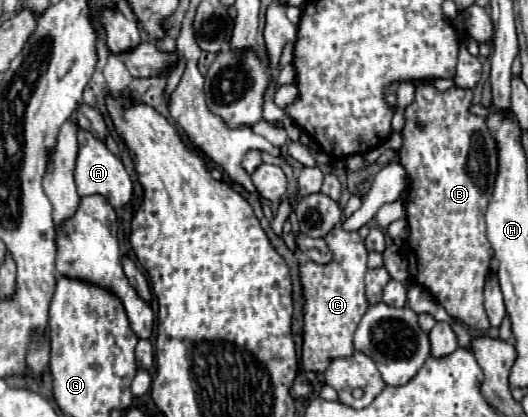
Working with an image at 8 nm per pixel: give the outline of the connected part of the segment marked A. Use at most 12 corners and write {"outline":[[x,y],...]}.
{"outline":[[78,130],[74,180],[80,196],[120,208],[132,198],[124,164]]}

